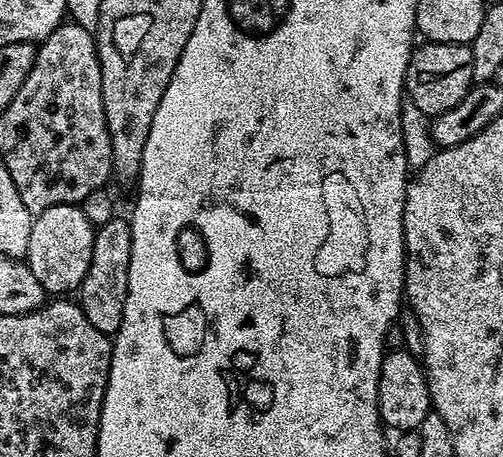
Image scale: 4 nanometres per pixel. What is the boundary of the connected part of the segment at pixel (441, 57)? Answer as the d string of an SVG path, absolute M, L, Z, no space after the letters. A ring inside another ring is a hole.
M424 43L424 46L413 48L412 57L408 60L408 70L404 76L404 87L407 100L412 101L419 111L429 119L435 119L450 107L454 107L472 88L472 50L468 45L451 45L450 43Z

